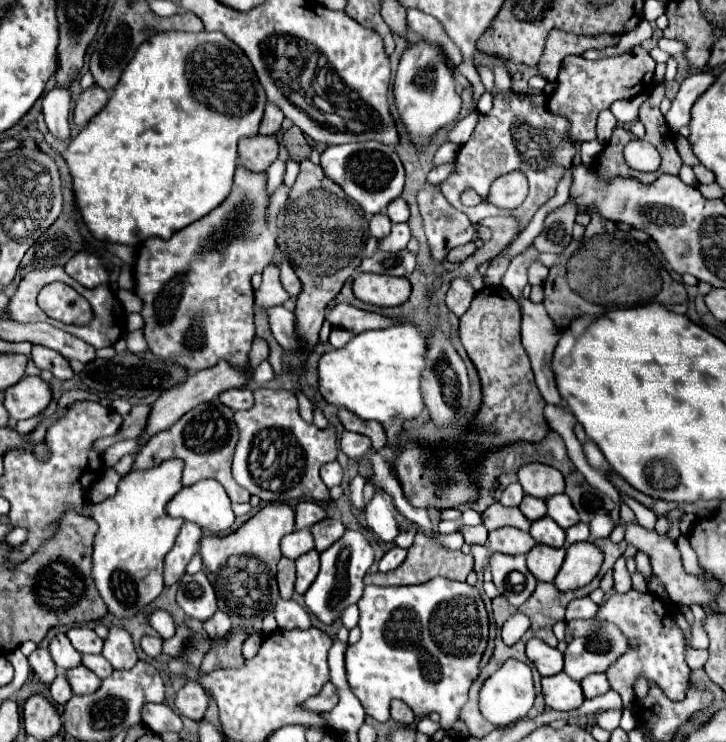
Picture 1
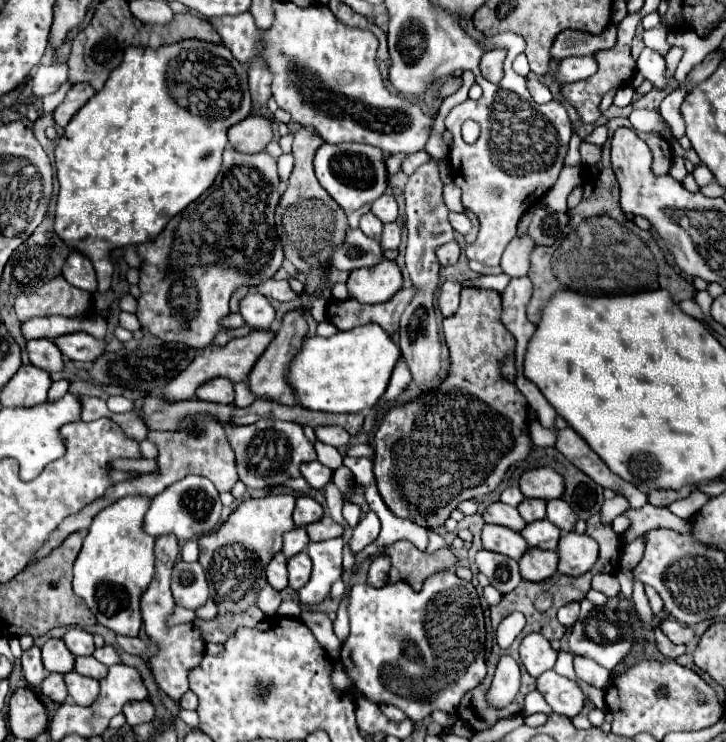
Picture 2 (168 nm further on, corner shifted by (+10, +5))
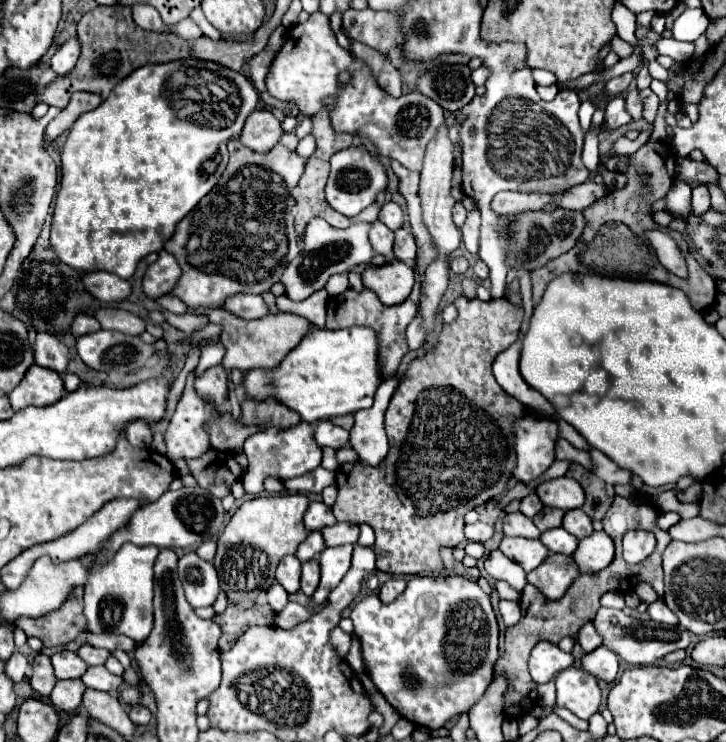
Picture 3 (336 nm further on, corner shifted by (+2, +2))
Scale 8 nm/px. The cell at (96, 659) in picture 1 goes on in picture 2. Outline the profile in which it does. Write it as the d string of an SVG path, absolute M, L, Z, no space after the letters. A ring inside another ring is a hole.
M76 657L76 671L84 677L92 677L98 681L108 675L108 667L96 661L94 657Z

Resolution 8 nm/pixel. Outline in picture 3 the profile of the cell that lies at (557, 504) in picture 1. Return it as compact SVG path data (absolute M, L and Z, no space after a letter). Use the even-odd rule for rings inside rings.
M580 508L568 510L562 522L562 528L566 528L576 538L586 538L592 534L592 520Z

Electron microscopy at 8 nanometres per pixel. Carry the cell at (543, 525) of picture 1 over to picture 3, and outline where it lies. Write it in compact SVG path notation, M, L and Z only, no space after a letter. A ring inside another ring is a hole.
M554 528L554 530L542 532L540 542L550 552L560 552L560 554L572 554L576 550L576 544L578 544L578 540L574 536L570 536L570 532L566 532L564 528Z

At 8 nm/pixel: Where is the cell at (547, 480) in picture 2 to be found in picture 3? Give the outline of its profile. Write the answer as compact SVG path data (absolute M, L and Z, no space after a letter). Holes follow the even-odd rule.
M568 476L542 482L540 486L536 486L536 494L544 502L544 506L552 506L560 510L574 510L584 504L582 486Z

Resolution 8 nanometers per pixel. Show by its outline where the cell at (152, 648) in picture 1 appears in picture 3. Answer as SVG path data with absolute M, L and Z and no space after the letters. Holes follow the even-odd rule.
M122 544L122 548L112 556L106 558L104 554L98 556L98 564L90 570L86 588L84 588L84 616L88 620L90 632L112 632L112 634L124 634L134 638L136 642L146 640L146 636L152 630L154 622L154 608L152 608L152 596L154 596L154 560L158 556L158 548L154 546L136 546L136 544Z

